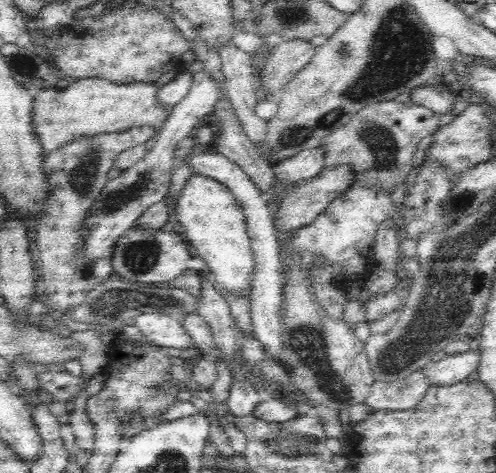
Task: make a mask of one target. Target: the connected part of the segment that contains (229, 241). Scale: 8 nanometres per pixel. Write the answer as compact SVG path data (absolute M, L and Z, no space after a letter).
M194 174L186 180L181 193L175 198L174 212L176 212L178 219L178 230L185 237L192 252L209 266L211 279L214 280L220 290L233 294L235 298L249 297L251 295L252 273L255 269L255 256L252 252L242 207L228 188L220 181Z

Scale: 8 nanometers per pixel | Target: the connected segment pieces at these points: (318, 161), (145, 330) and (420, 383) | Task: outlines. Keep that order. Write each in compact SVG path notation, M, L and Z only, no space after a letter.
M319 146L301 150L273 167L276 180L278 184L298 186L304 180L314 178L322 172L323 160L324 151Z
M152 311L135 316L131 323L137 326L144 338L150 343L162 348L185 348L192 347L192 339L182 327L179 319L166 313Z
M416 370L406 378L394 382L376 380L365 403L365 411L408 410L422 400L424 392L432 385L428 379Z

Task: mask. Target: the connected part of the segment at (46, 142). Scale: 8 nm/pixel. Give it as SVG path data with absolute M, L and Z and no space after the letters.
M99 77L86 78L74 81L70 88L42 88L33 100L32 126L36 137L40 139L41 154L44 157L50 156L56 148L62 148L71 144L77 139L92 139L97 135L109 134L110 132L122 132L128 128L138 128L140 126L153 126L160 128L167 119L170 108L165 108L163 104L158 104L157 90L162 85L163 80L132 82L132 84L120 84L110 80L102 80Z

